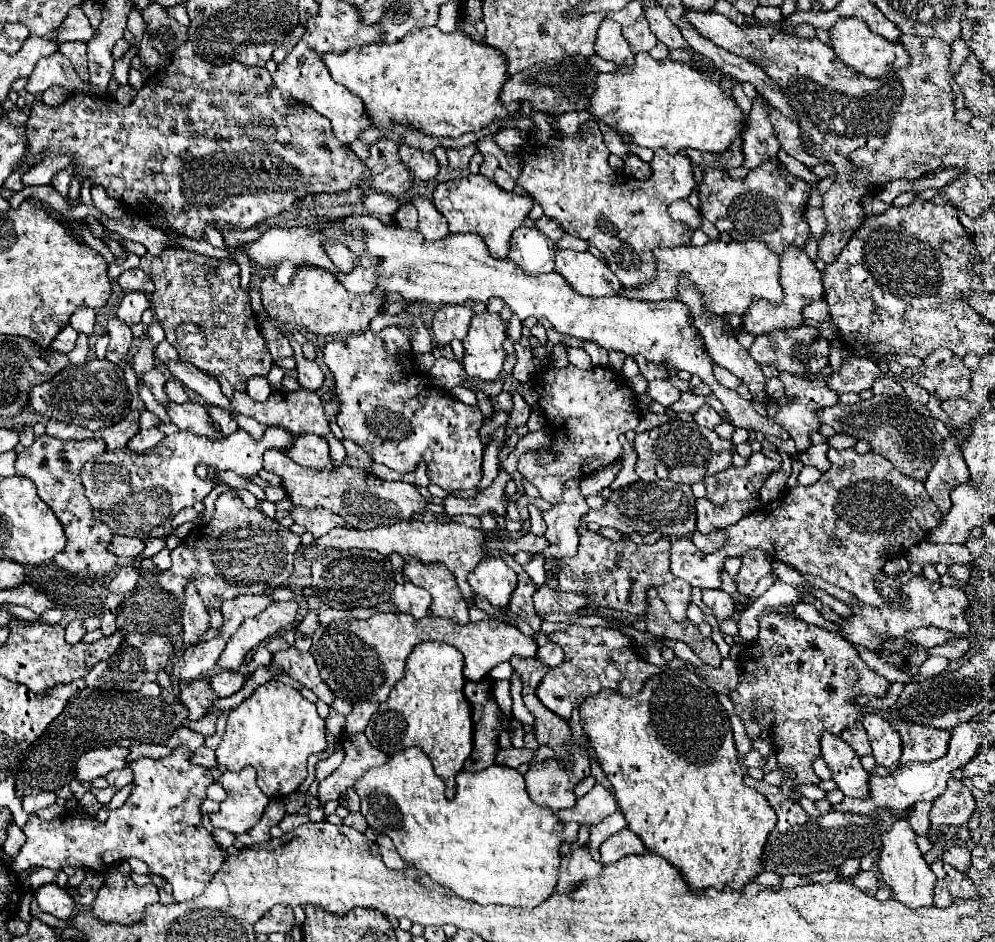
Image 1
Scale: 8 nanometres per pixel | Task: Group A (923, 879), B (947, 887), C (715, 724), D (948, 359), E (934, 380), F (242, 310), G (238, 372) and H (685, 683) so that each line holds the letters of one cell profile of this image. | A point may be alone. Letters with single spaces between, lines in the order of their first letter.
A
B
C H
D E
F G

